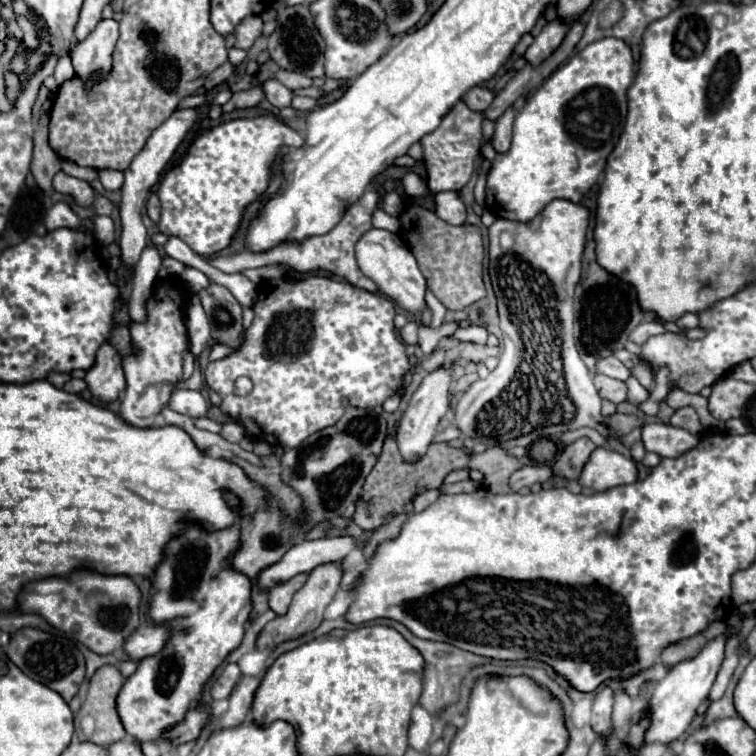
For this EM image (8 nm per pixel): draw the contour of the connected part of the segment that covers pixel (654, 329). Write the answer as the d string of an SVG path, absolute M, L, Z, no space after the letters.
M644 321L640 323L640 327L636 327L636 331L632 331L632 341L638 345L644 345L652 335L662 335L662 333L666 333L666 329L660 323Z

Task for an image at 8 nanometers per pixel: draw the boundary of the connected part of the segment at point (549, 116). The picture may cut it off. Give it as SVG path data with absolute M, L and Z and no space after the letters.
M606 37L590 43L570 61L558 67L536 95L524 105L514 119L512 147L504 155L496 155L492 169L486 179L486 207L504 219L530 221L540 213L552 199L568 199L580 203L586 191L598 181L606 157L618 143L626 119L626 91L636 77L632 49L616 37Z

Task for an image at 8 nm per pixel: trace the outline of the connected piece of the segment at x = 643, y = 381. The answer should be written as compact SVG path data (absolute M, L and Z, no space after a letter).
M640 361L636 367L632 367L632 373L636 375L636 379L640 381L640 385L648 391L652 391L654 374L646 361Z

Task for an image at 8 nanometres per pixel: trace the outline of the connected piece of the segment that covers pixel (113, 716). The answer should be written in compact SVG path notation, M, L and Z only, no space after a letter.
M102 665L90 679L88 695L76 715L76 723L84 715L94 715L96 719L96 729L88 737L88 741L106 747L114 741L120 741L126 735L116 713L116 695L122 689L122 685L124 677L120 669L114 665Z

